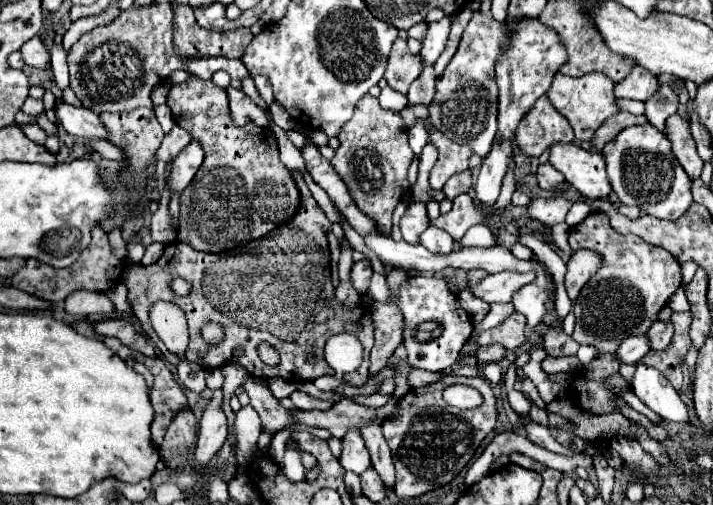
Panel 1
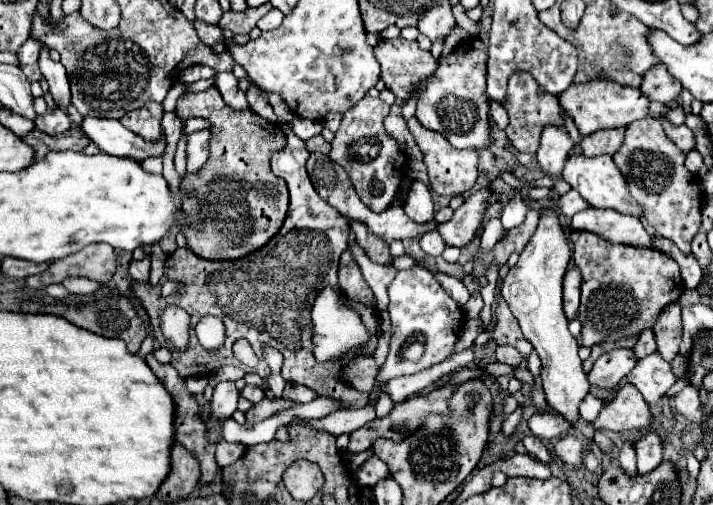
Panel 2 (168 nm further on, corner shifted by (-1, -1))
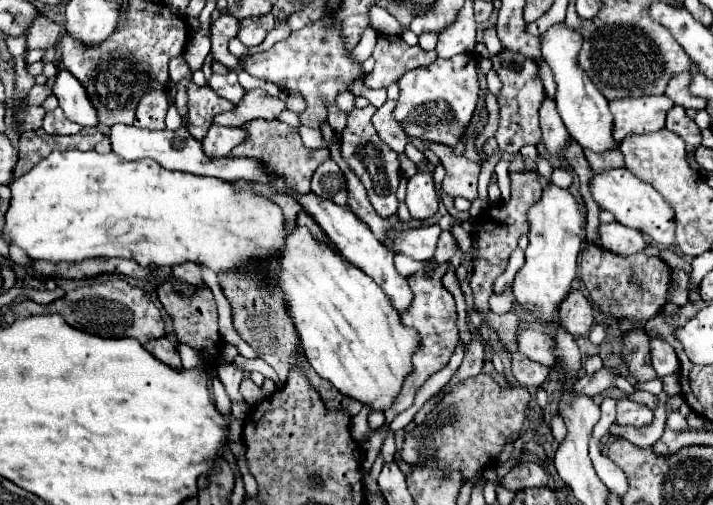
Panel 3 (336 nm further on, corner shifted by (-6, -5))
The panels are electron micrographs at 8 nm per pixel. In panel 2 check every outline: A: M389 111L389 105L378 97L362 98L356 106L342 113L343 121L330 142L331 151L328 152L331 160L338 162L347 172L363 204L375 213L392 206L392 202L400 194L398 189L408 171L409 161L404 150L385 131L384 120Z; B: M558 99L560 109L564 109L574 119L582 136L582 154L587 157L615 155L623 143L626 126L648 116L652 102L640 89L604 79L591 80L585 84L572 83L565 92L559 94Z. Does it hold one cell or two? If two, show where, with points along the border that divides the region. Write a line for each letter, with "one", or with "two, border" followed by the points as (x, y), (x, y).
A: one
B: two, border (624, 128), (599, 129), (582, 136)

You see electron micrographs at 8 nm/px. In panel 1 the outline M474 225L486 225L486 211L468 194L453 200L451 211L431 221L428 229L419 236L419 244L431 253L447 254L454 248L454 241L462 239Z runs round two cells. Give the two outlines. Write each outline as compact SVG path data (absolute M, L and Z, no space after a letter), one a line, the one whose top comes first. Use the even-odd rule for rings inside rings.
M460 194L453 200L451 211L439 215L431 221L432 225L444 229L455 240L462 239L466 231L474 225L486 225L486 211L483 206L468 194Z
M432 224L419 236L419 244L431 253L451 253L454 248L454 241L455 239L445 233L444 229L439 229Z

